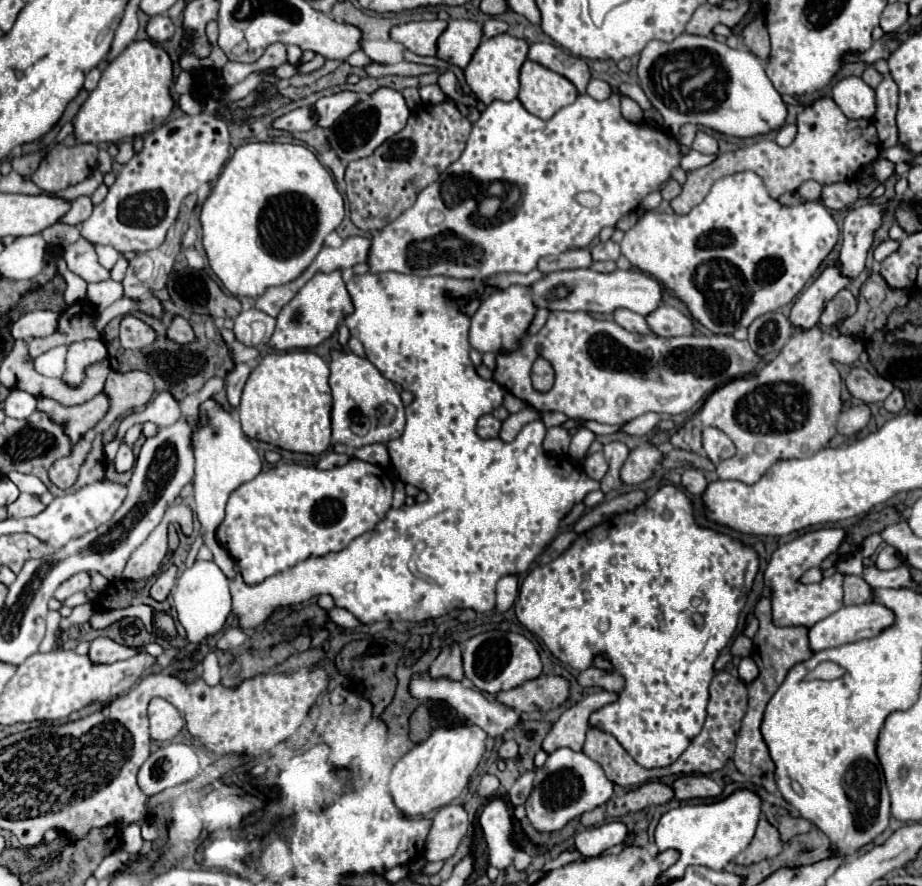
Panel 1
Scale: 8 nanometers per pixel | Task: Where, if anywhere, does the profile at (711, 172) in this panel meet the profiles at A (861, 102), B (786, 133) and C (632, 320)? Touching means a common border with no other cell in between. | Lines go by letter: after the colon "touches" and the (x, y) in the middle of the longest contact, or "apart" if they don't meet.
A: touches (845, 114)
B: touches (793, 139)
C: apart

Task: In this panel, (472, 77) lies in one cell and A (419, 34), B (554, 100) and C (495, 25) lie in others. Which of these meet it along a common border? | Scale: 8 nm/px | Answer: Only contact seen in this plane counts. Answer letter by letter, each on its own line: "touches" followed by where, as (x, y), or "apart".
A: apart
B: touches (518, 77)
C: touches (495, 35)

